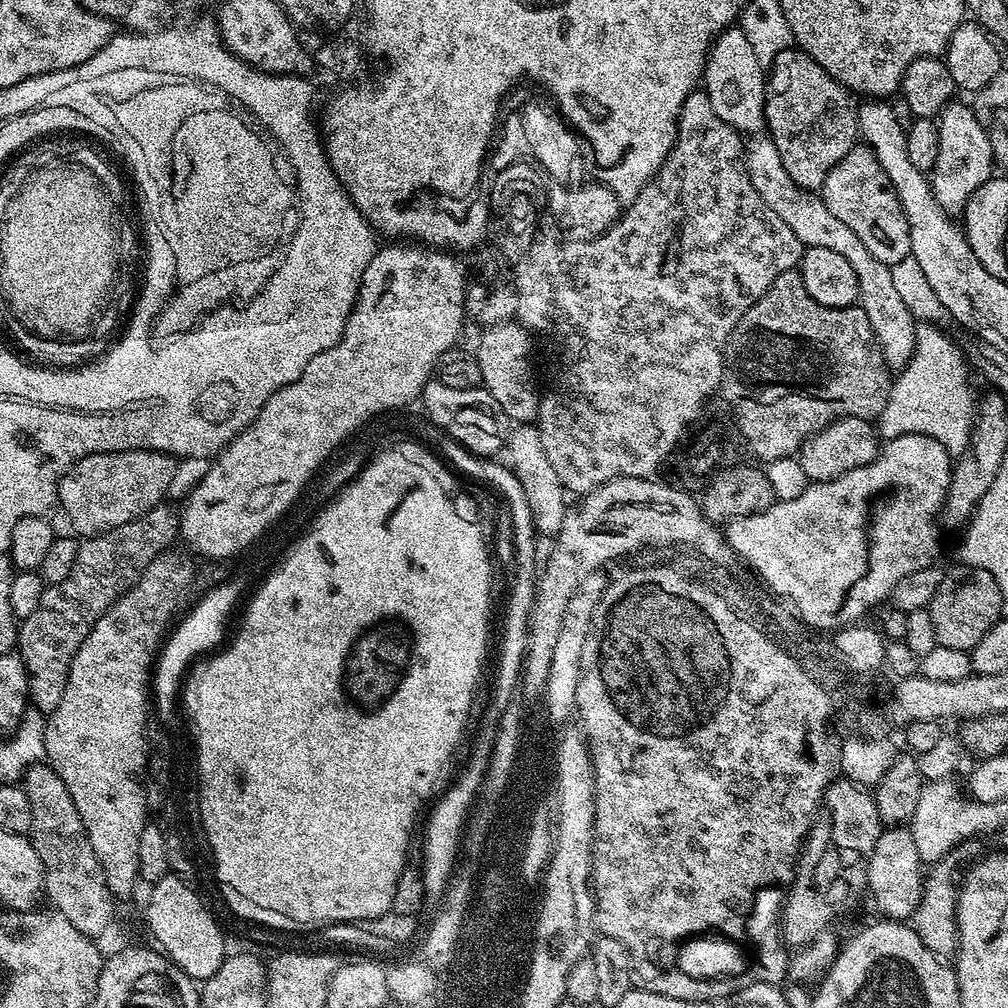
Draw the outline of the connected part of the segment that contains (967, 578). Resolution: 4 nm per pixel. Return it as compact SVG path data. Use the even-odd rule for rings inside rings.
M981 568L959 569L957 576L945 575L944 581L932 598L930 611L934 620L936 643L950 646L950 650L962 650L971 653L978 642L982 642L982 634L990 630L1005 615L1006 606L1002 602L1002 590L998 590L998 582L994 582L994 574Z

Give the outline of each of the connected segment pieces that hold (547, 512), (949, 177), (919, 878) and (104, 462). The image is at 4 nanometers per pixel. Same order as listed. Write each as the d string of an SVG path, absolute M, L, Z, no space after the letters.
M528 422L513 427L506 445L507 452L507 467L511 468L518 478L522 486L522 494L526 494L526 506L530 506L533 528L541 537L556 537L558 530L562 530L562 522L568 513L570 500L567 500L569 497L566 495L562 478L558 478L558 474L554 474L554 466L550 466L550 457L542 447L542 434L539 427Z
M948 103L938 117L940 126L938 162L934 162L930 173L934 198L938 198L942 210L950 214L963 213L974 190L978 190L978 186L982 186L994 176L990 138L982 122L978 122L975 107L968 105L967 108L964 104L956 103Z
M888 826L874 842L874 850L868 863L867 895L872 895L881 917L889 920L907 921L918 906L924 889L926 872L922 867L914 838L908 826Z
M141 448L129 452L89 452L81 460L75 461L61 476L59 507L64 507L64 512L72 523L71 531L80 538L97 536L118 526L126 526L126 522L146 514L167 497L164 495L167 494L168 487L176 480L176 464L177 461L167 452L147 452Z

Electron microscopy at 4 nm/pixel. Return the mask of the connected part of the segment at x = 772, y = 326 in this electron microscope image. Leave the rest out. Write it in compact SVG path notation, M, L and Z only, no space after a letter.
M793 270L778 274L778 278L774 278L774 282L770 282L766 294L762 294L762 298L758 298L758 302L754 302L754 306L750 306L750 310L746 310L746 314L738 322L738 326L734 326L724 347L724 373L720 379L719 391L724 392L723 403L734 413L736 425L740 428L740 439L746 445L747 451L749 448L757 456L757 458L755 457L757 461L767 462L787 456L796 456L800 448L814 433L836 420L849 416L850 418L875 421L882 414L888 401L890 369L882 358L882 350L878 346L874 330L870 330L870 318L866 318L863 310L859 306L831 308L822 306L822 302L814 302L814 298L810 298L810 293L806 291L806 285L802 282L802 274L799 270Z

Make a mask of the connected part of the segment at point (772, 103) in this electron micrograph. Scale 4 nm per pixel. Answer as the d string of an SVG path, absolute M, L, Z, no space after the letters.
M793 46L782 50L774 58L774 62L770 65L770 71L766 76L764 85L764 123L766 125L767 135L771 136L774 146L778 146L778 154L782 154L782 166L786 166L786 174L790 174L790 178L798 186L809 190L823 189L826 182L826 174L830 174L830 170L834 170L834 166L838 166L838 162L842 162L842 158L846 158L846 154L850 154L852 148L858 144L858 112L852 108L853 97L849 95L846 89L840 85L836 79L830 74L826 74L826 70L822 70L822 66L818 66L818 62L814 62L814 58L810 58L806 53L800 51L799 48Z

